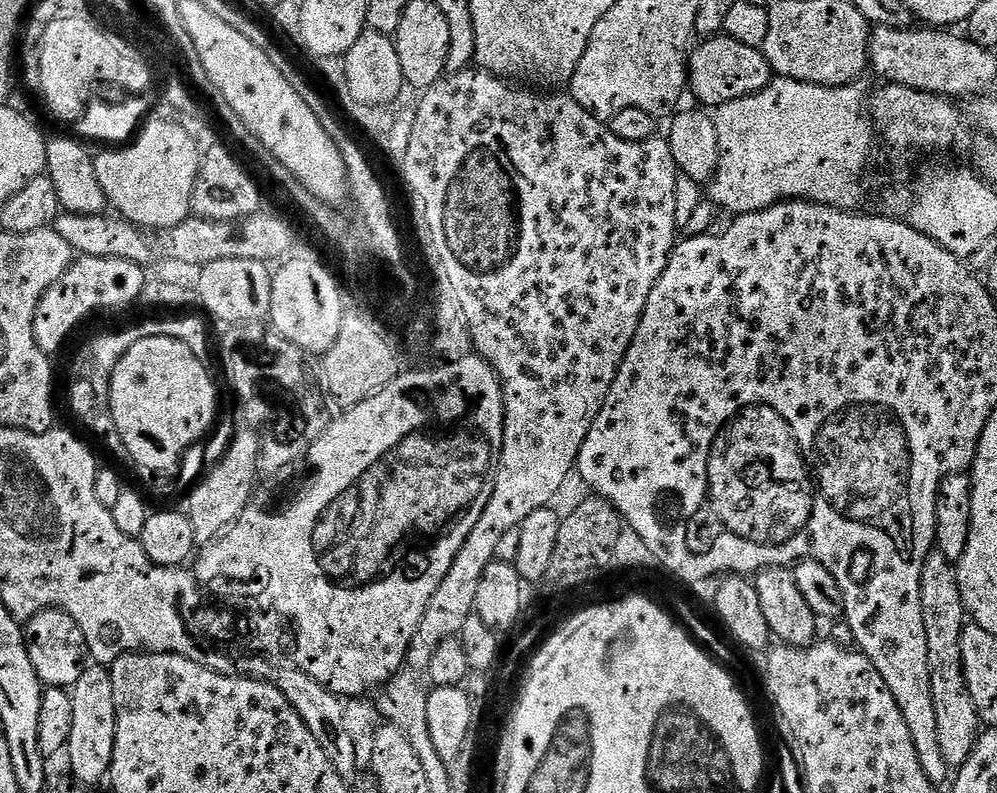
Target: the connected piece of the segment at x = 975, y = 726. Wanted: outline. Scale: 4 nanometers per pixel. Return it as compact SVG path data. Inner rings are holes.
M938 550L928 553L926 562L922 566L922 580L920 582L920 597L922 598L922 622L926 622L926 646L928 647L928 665L930 666L930 682L932 683L932 701L934 714L938 718L938 742L942 746L942 754L948 759L949 765L959 766L968 761L968 755L978 739L978 729L981 727L976 717L974 702L970 702L968 687L964 681L964 663L962 662L962 634L966 627L966 613L960 587L956 581L956 570L953 561L946 558Z

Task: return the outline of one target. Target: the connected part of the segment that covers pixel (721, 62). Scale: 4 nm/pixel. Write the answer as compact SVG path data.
M717 34L699 41L700 52L693 51L686 68L686 84L704 104L719 106L738 98L746 98L765 88L774 73L763 51L751 48L726 34Z

